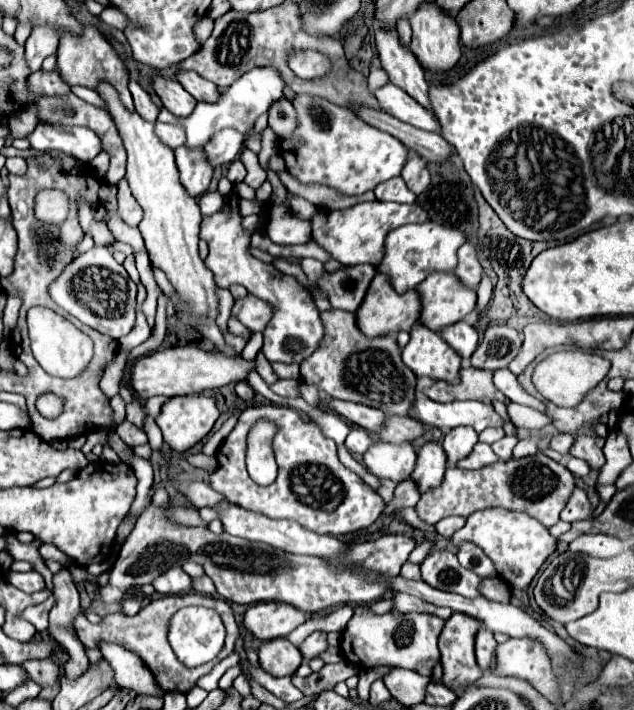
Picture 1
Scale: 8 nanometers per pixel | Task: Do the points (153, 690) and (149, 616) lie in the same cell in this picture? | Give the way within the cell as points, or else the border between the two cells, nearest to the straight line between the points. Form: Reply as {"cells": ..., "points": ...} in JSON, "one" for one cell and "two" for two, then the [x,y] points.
{"cells":"two","points":[[99,649],[103,642],[108,642],[118,647],[122,646],[125,650],[130,650],[151,671],[152,677],[160,687]]}

